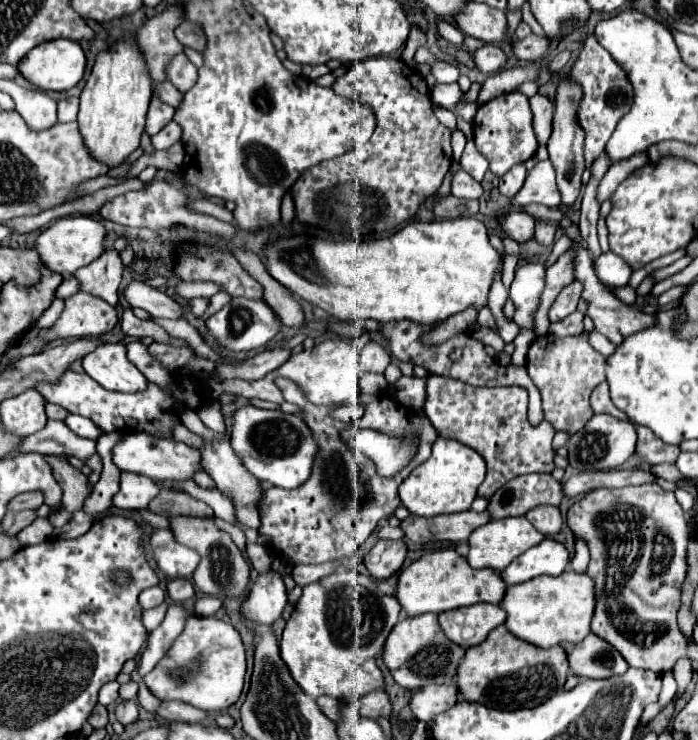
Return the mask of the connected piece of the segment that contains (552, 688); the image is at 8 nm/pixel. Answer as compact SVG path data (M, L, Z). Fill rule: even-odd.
M504 625L488 633L488 637L470 649L466 649L458 669L456 683L458 693L470 703L482 703L492 709L524 709L538 707L558 691L562 691L568 675L568 659L560 645L540 649L522 639L516 639Z

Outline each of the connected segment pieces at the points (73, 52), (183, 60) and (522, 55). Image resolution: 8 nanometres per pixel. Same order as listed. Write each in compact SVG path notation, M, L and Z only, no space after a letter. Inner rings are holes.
M70 39L46 41L46 43L34 47L34 51L28 51L24 55L22 63L18 63L20 75L30 85L34 85L38 89L44 89L44 91L66 91L66 89L74 87L82 79L84 67L86 67L84 51L76 41L70 41Z
M178 53L170 59L170 65L166 65L166 77L168 81L180 91L180 93L186 93L194 83L196 83L196 77L198 77L198 69L196 65L186 57L186 53Z
M528 35L522 41L516 41L512 45L512 51L516 55L516 59L520 61L530 61L530 59L540 59L548 49L550 49L552 39L548 37L540 37L540 35Z

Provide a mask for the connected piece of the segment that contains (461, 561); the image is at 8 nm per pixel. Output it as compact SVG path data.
M454 549L422 555L400 571L396 585L396 599L400 607L408 613L408 617L416 617L422 613L442 613L446 609L458 609L476 603L498 605L504 593L506 583L502 583L500 573L496 573L494 569L472 569L466 559Z

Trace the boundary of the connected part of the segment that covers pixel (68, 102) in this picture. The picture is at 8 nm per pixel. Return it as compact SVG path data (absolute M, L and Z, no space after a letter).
M66 97L58 101L58 121L76 121L78 97Z

